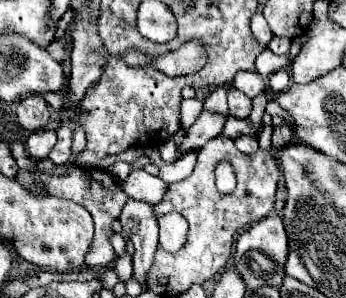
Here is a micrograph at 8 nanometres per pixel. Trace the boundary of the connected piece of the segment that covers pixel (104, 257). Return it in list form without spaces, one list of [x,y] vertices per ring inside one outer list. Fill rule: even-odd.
[[[40,160],[38,162],[38,168],[44,170],[42,174],[26,174],[26,172],[18,172],[18,182],[24,186],[24,188],[30,188],[32,184],[40,182],[44,184],[46,188],[46,194],[50,196],[60,196],[60,198],[66,198],[66,200],[74,200],[76,204],[84,206],[92,218],[94,218],[95,233],[94,233],[94,242],[90,246],[90,252],[86,254],[86,266],[90,268],[104,268],[108,266],[112,260],[114,260],[114,248],[108,240],[112,228],[110,228],[110,222],[114,218],[120,216],[120,210],[124,208],[128,196],[124,194],[124,190],[120,188],[120,182],[116,182],[108,172],[102,172],[102,170],[78,170],[78,168],[72,168],[70,174],[66,176],[52,176],[48,174],[46,170],[52,168],[54,164],[50,160]]]

